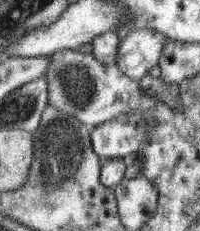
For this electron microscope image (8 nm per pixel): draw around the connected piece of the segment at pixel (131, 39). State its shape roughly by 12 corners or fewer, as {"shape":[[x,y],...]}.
{"shape":[[134,29],[121,41],[116,65],[139,81],[159,64],[169,40]]}

